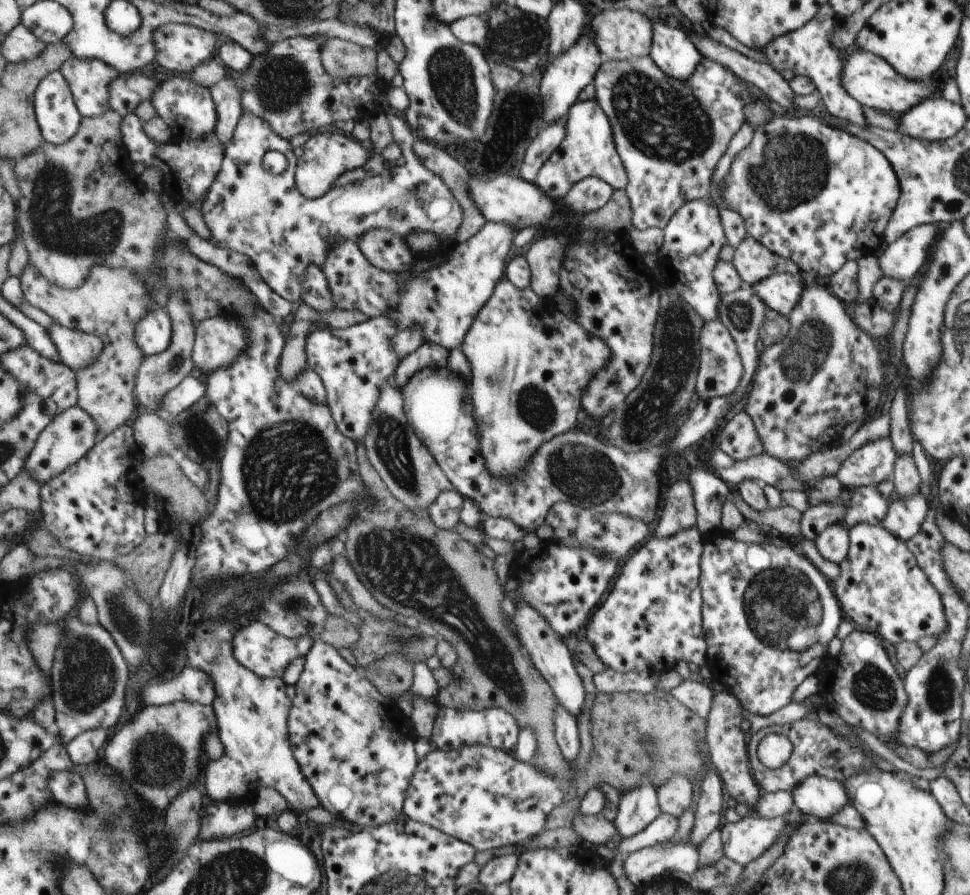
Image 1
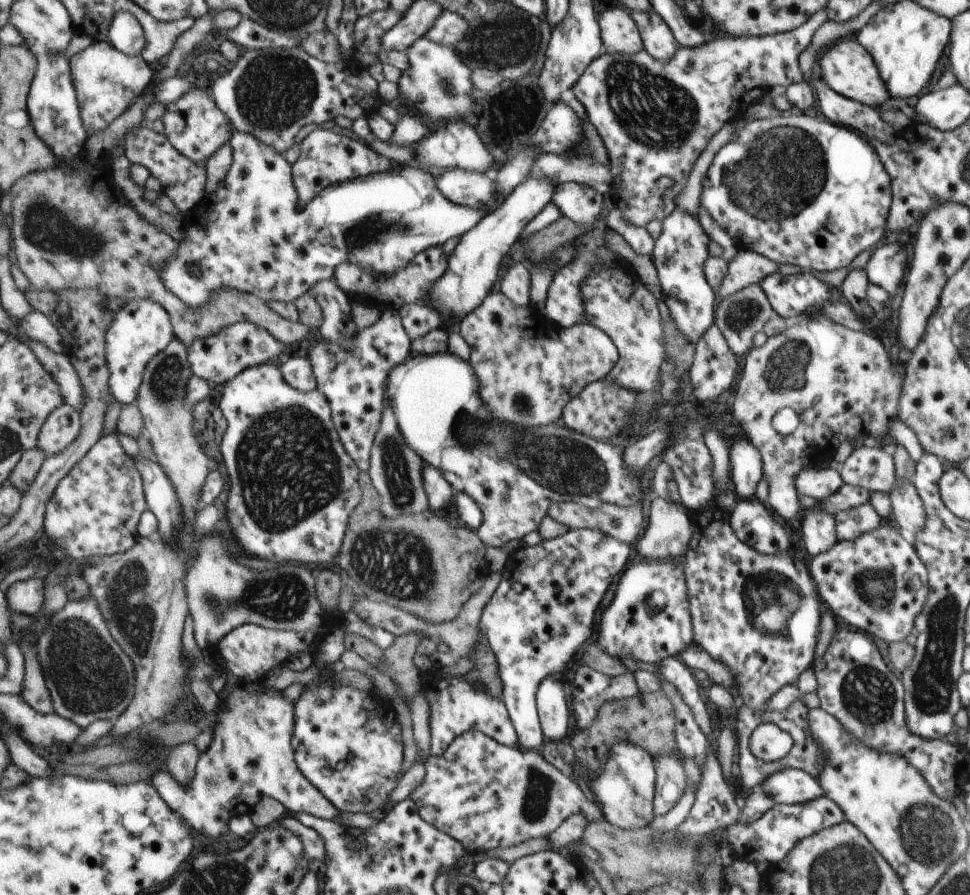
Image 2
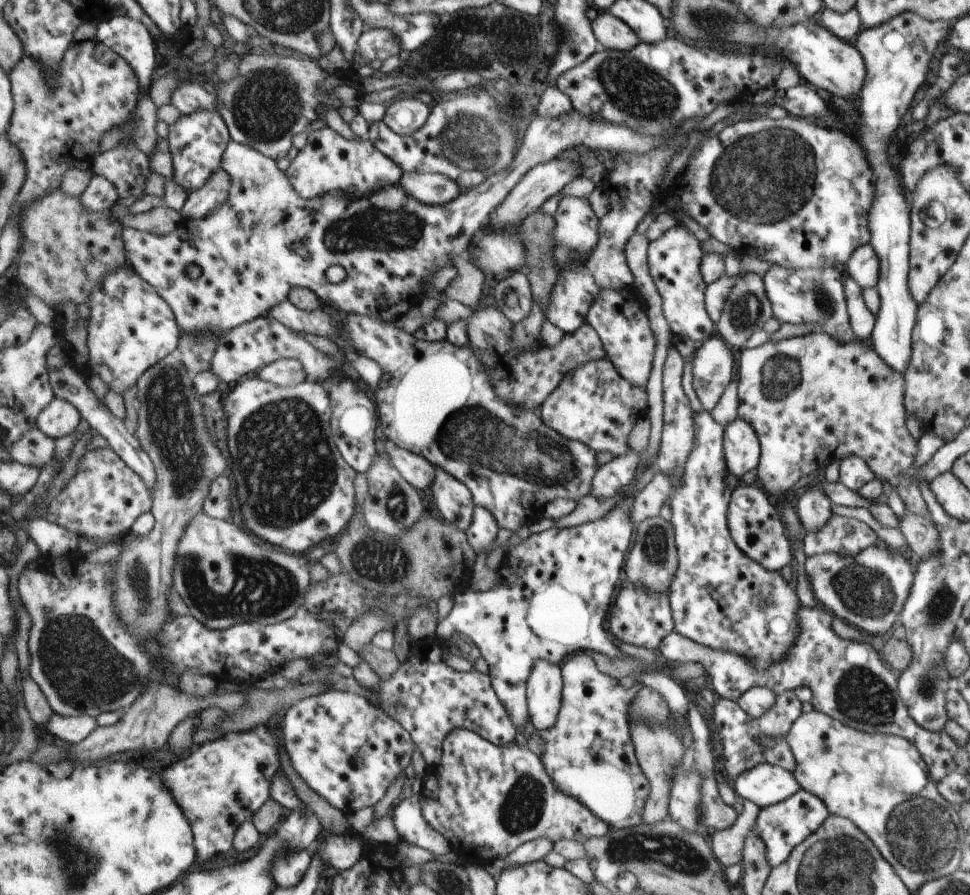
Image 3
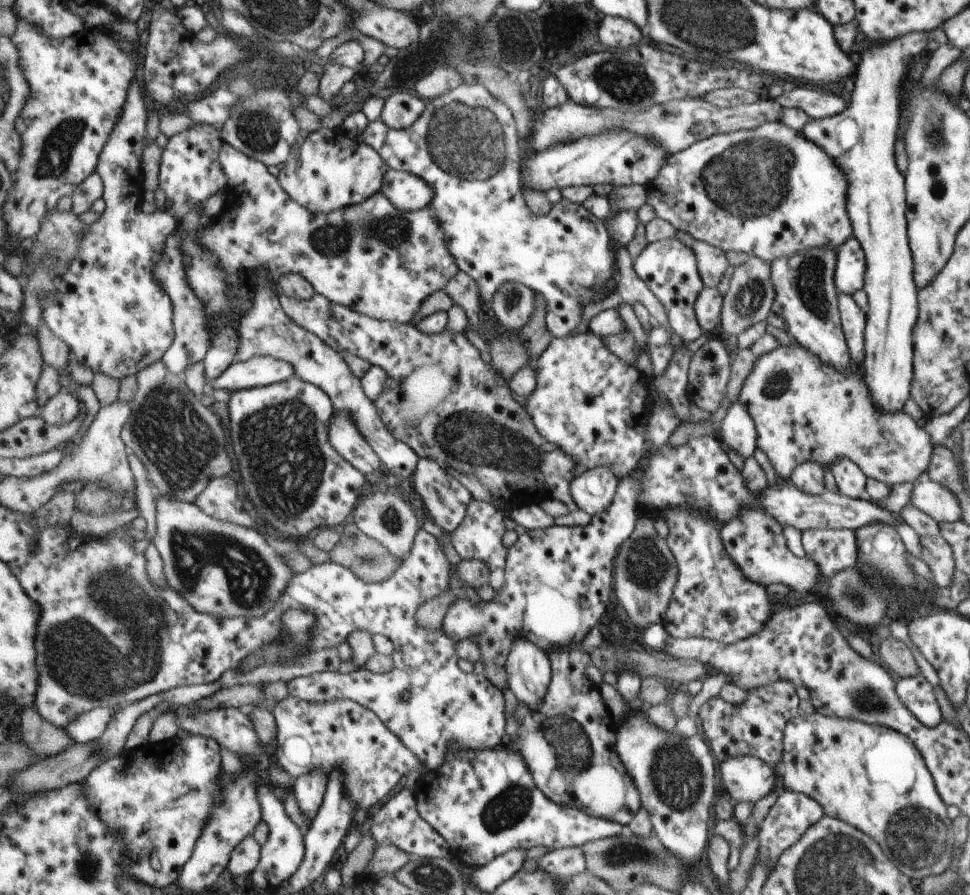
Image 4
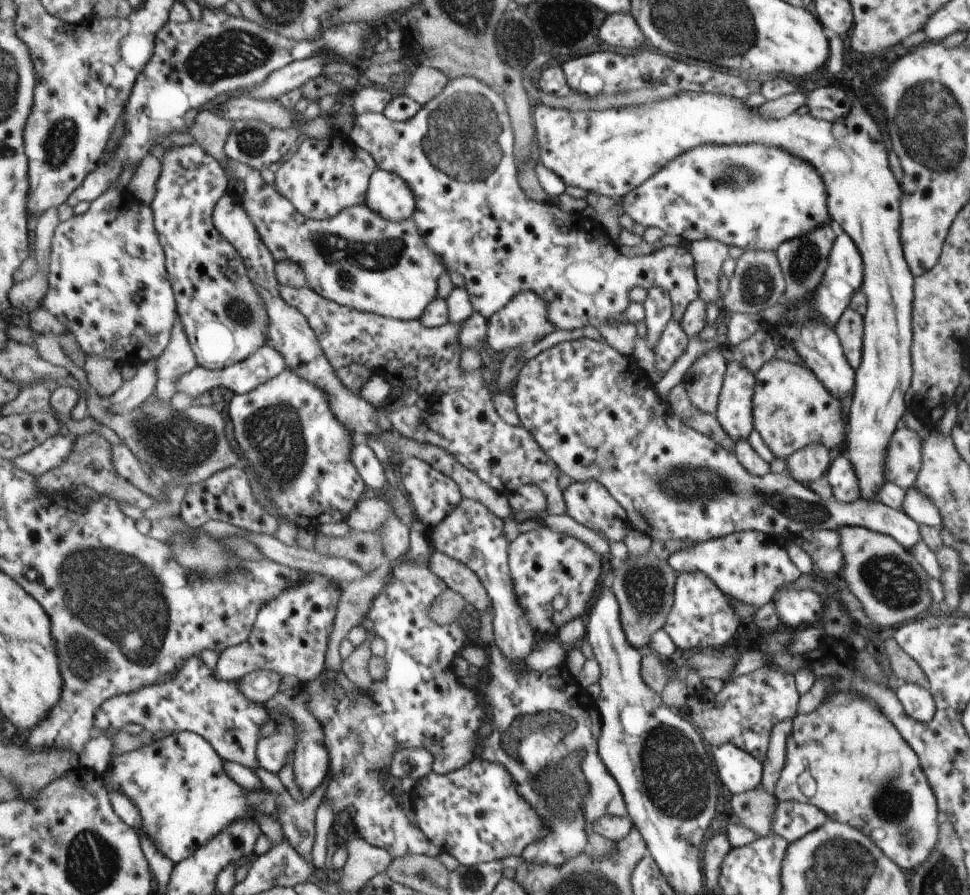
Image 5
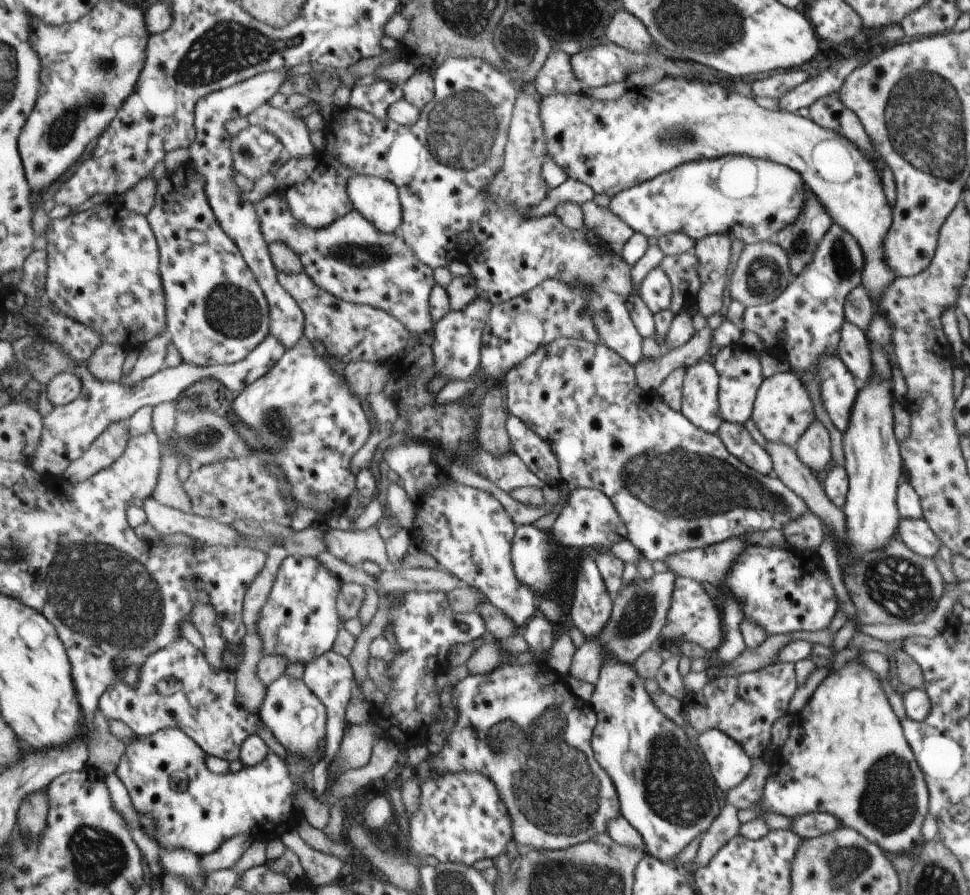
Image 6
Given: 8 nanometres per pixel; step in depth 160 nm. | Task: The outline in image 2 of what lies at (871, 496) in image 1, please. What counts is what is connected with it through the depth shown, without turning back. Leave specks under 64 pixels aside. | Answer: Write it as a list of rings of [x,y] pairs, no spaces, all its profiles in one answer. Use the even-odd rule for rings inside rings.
[[[869,502],[855,508],[838,512],[834,517],[834,527],[838,540],[852,541],[863,533],[878,528],[880,516]]]

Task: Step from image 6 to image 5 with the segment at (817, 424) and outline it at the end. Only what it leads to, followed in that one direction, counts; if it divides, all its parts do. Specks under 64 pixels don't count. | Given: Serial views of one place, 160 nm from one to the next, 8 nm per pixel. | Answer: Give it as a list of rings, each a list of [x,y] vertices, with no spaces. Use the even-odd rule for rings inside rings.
[[[807,445],[785,460],[786,470],[795,481],[811,482],[825,474],[833,456],[823,445]]]

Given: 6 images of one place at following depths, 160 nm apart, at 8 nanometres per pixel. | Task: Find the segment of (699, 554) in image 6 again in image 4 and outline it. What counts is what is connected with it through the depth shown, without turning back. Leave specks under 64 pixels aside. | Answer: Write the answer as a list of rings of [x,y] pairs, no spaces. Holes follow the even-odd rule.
[[[747,507],[738,514],[738,517],[733,517],[722,524],[722,545],[742,570],[744,577],[751,582],[765,586],[779,582],[789,586],[791,592],[801,592],[801,594],[815,591],[816,587],[820,586],[818,566],[814,563],[814,559],[793,555],[785,546],[781,529],[782,526],[765,511]]]

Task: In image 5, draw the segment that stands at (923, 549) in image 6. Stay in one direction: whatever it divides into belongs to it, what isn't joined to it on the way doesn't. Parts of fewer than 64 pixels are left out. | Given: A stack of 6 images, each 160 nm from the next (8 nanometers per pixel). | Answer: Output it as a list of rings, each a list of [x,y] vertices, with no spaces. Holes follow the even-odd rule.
[[[580,337],[576,340],[564,341],[553,345],[552,347],[538,353],[530,358],[523,368],[518,372],[517,378],[511,386],[510,392],[514,400],[515,412],[519,422],[526,427],[534,437],[535,442],[551,457],[551,460],[558,466],[558,469],[575,481],[596,480],[602,484],[609,494],[619,503],[626,514],[626,519],[633,530],[643,533],[652,540],[665,542],[671,539],[679,539],[689,544],[697,544],[710,541],[712,538],[725,537],[729,533],[738,533],[739,531],[757,531],[766,535],[778,538],[794,538],[802,530],[837,530],[843,527],[863,527],[878,533],[892,536],[898,543],[901,543],[907,550],[911,550],[919,540],[921,534],[918,523],[909,518],[902,510],[893,510],[885,506],[882,502],[875,499],[865,500],[861,497],[857,501],[839,502],[838,499],[824,499],[812,491],[807,485],[795,481],[789,475],[783,473],[769,472],[762,477],[756,477],[747,472],[738,461],[735,454],[719,446],[711,437],[700,434],[699,431],[687,427],[686,423],[681,422],[676,414],[671,410],[668,404],[660,405],[652,398],[652,385],[649,383],[647,374],[643,372],[642,367],[638,365],[636,358],[632,355],[622,355],[619,351],[609,345],[601,344],[595,340]]]

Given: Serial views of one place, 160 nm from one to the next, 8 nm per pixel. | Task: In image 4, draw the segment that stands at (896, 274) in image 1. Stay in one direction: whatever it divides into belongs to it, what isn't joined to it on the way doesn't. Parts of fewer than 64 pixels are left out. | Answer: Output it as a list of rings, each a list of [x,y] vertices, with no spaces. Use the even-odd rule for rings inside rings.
[[[849,237],[835,250],[834,286],[838,293],[851,294],[865,284],[866,257],[861,243]]]

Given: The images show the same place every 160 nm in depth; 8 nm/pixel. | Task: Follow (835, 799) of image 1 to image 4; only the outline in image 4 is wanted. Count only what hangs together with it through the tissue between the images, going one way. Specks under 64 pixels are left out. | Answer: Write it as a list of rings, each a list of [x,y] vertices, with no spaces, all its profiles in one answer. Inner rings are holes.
[[[750,756],[726,758],[719,763],[719,778],[732,800],[744,803],[757,802],[781,785],[781,778],[762,759]]]

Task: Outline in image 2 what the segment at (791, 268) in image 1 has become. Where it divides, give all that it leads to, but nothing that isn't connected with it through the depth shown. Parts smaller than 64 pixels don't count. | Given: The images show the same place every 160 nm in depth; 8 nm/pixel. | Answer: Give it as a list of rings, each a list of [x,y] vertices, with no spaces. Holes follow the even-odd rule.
[[[737,248],[729,262],[722,285],[715,291],[717,300],[729,297],[730,294],[737,293],[746,286],[759,284],[761,280],[774,273],[778,265],[754,250]]]

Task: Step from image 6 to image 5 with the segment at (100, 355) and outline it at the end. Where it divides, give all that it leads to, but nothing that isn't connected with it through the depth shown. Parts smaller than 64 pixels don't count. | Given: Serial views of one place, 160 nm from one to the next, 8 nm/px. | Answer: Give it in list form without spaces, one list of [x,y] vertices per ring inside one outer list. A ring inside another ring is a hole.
[[[86,355],[85,367],[89,386],[93,387],[105,400],[114,395],[124,385],[121,364],[113,359]]]

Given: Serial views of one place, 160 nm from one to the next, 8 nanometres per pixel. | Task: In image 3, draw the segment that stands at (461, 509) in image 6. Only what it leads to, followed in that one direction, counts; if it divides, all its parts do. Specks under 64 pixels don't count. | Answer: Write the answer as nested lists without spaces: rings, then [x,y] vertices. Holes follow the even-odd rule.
[[[476,507],[472,526],[466,530],[466,533],[477,554],[487,550],[493,544],[493,540],[499,534],[499,528],[498,520],[490,510],[485,507]],[[547,661],[534,662],[526,680],[526,701],[533,728],[546,731],[557,721],[561,708],[562,674],[557,665]]]

